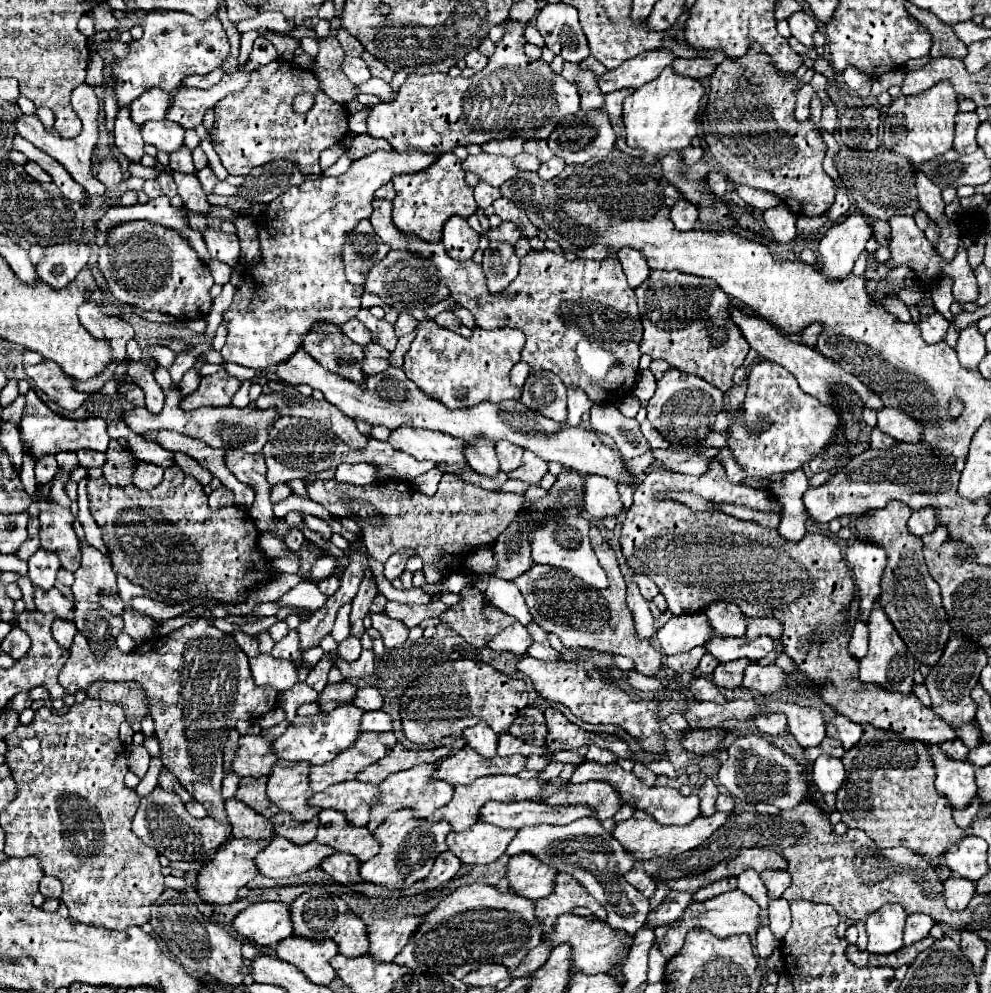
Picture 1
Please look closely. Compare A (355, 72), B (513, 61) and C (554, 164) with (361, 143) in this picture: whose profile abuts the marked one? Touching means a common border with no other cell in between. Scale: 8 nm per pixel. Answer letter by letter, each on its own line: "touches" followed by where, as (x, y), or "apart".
A: apart
B: touches (381, 137)
C: apart

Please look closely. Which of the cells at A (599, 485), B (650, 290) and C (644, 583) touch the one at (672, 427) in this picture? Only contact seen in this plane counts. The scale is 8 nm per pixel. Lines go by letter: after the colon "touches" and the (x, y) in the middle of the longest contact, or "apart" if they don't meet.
A: apart
B: touches (699, 377)
C: apart

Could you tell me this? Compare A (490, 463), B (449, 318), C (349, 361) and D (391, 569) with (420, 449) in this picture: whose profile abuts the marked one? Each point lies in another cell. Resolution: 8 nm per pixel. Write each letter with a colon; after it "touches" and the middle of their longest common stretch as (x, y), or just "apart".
A: touches (463, 453)
B: apart
C: apart
D: apart

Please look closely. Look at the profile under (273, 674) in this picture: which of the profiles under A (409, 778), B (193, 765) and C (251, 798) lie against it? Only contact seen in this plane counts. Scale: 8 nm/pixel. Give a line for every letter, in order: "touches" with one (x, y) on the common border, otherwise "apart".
A: apart
B: touches (254, 678)
C: apart

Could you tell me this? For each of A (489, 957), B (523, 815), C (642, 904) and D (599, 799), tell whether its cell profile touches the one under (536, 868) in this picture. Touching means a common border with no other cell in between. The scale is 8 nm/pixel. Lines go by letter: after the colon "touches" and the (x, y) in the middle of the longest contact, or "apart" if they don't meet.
A: touches (520, 895)
B: apart
C: touches (536, 859)
D: apart

